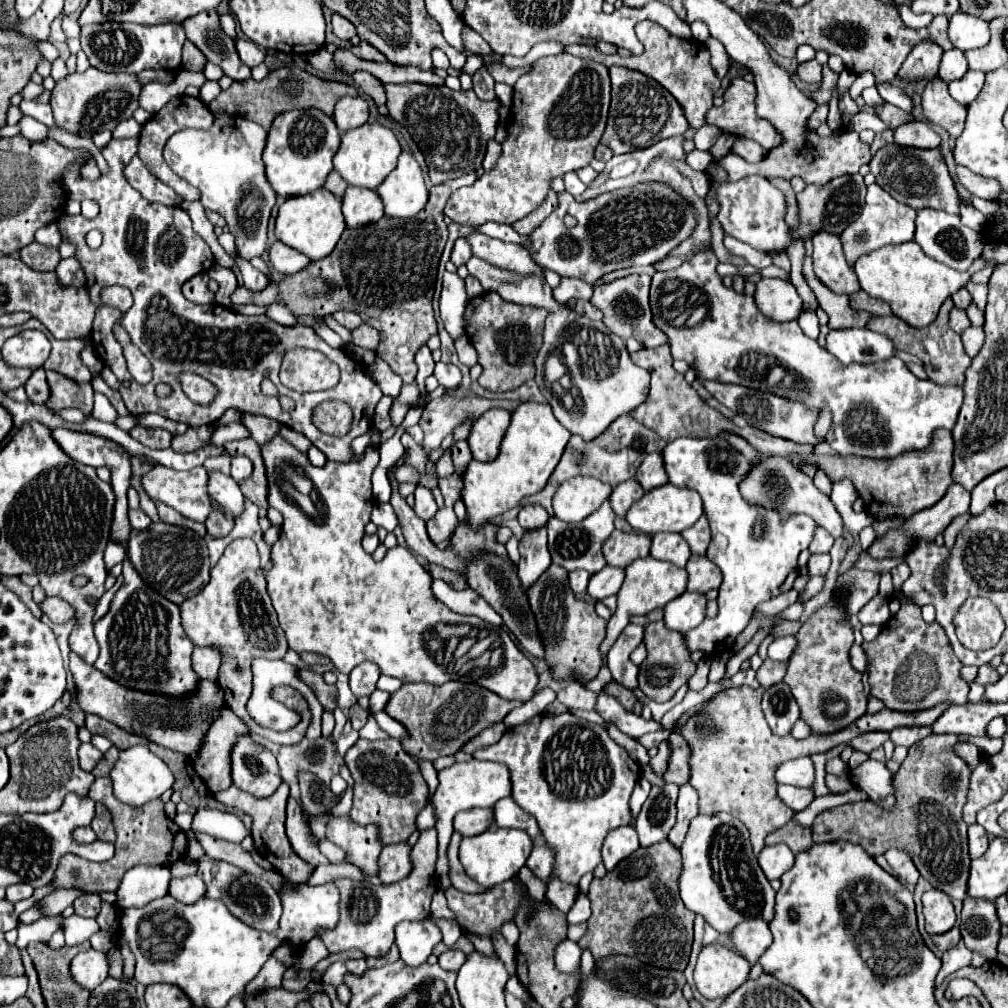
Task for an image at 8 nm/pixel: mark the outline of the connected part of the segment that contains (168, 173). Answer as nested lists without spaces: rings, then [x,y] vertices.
[[[181,96],[181,98],[173,98],[165,108],[161,108],[157,114],[153,114],[153,118],[143,126],[141,136],[139,136],[139,158],[147,164],[149,172],[153,172],[153,176],[157,176],[159,180],[163,180],[165,184],[169,184],[183,200],[199,200],[201,192],[191,186],[187,180],[179,178],[163,160],[163,144],[179,130],[185,128],[209,128],[213,124],[213,114],[209,114],[209,108],[199,100],[199,98],[191,98],[191,96]]]

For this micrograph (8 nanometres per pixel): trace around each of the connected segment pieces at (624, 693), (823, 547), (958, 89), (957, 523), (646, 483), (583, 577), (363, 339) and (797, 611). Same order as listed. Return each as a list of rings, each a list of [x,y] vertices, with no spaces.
[[[611,680],[607,686],[605,686],[605,692],[609,692],[609,694],[613,694],[627,710],[633,710],[633,704],[637,702],[637,698],[635,698],[635,694],[631,692],[631,690],[627,690],[627,688],[623,688],[621,684],[617,684],[615,680]]]
[[[817,526],[817,528],[815,528],[815,538],[813,538],[813,542],[809,544],[809,550],[815,552],[815,554],[823,554],[823,552],[829,552],[831,546],[833,546],[833,538],[831,538],[825,530],[821,530],[821,528]]]
[[[969,70],[961,80],[949,82],[949,92],[957,102],[969,106],[983,90],[983,84],[985,84],[985,74]]]
[[[969,513],[958,516],[945,529],[945,531],[943,533],[944,545],[948,549],[953,548],[957,535],[959,534],[959,532],[961,531],[963,526],[967,523],[967,521],[969,520],[970,517],[971,517],[971,514],[969,514]]]
[[[653,452],[649,454],[641,468],[637,470],[637,482],[643,486],[643,490],[651,490],[651,488],[657,488],[657,486],[663,486],[667,484],[667,472],[665,472],[665,466],[663,466],[663,454],[661,452]]]
[[[575,570],[575,572],[571,572],[569,574],[569,584],[571,584],[571,588],[573,588],[573,592],[575,594],[579,594],[579,592],[585,592],[587,590],[587,582],[589,582],[589,572],[587,570]]]
[[[361,324],[359,328],[351,330],[351,342],[355,346],[375,350],[377,348],[377,340],[379,340],[379,332],[375,328],[369,328],[367,324]]]
[[[795,602],[793,606],[785,608],[781,614],[777,614],[775,618],[781,618],[781,620],[799,620],[801,618],[801,612],[803,612],[803,604]]]

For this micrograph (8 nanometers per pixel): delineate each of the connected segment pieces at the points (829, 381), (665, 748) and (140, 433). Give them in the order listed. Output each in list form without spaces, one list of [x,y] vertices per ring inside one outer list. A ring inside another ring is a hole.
[[[697,254],[691,260],[687,260],[681,268],[667,270],[667,272],[655,272],[651,280],[651,312],[653,312],[653,324],[667,336],[667,344],[671,348],[671,354],[675,360],[685,360],[689,368],[697,372],[697,378],[701,380],[717,380],[725,384],[743,384],[739,376],[739,362],[741,356],[747,352],[757,352],[757,354],[767,354],[777,358],[779,366],[783,366],[787,372],[795,372],[799,378],[799,384],[793,388],[781,386],[780,394],[791,400],[801,400],[809,406],[823,406],[823,402],[829,404],[833,412],[833,424],[829,430],[829,444],[831,448],[841,454],[841,456],[863,456],[863,458],[895,458],[903,452],[909,450],[925,450],[931,444],[931,432],[937,428],[947,428],[951,430],[957,412],[961,408],[963,400],[963,388],[941,388],[939,384],[933,384],[931,380],[919,380],[915,374],[909,372],[903,360],[893,356],[889,364],[873,364],[873,368],[865,368],[863,364],[849,364],[843,366],[837,362],[825,348],[817,344],[817,340],[807,338],[797,320],[791,322],[773,322],[761,314],[753,298],[737,294],[733,288],[723,286],[723,278],[715,272],[719,260],[715,254]],[[867,404],[875,410],[879,424],[883,426],[887,438],[885,442],[877,444],[857,444],[851,440],[847,432],[847,422],[845,414],[853,410],[853,406]]]
[[[663,742],[661,746],[659,746],[659,752],[657,752],[657,756],[655,758],[651,758],[651,766],[653,766],[653,770],[657,772],[657,774],[663,774],[665,772],[665,768],[667,768],[667,758],[669,758],[669,744],[667,742]]]
[[[135,426],[131,434],[149,448],[167,448],[171,446],[171,438],[173,438],[171,432],[163,428],[143,428],[143,426]]]

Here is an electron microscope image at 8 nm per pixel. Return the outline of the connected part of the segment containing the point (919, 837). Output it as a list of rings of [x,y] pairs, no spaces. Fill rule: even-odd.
[[[931,734],[913,744],[893,778],[897,794],[897,808],[893,812],[881,812],[871,800],[829,808],[815,818],[813,840],[849,840],[863,846],[869,856],[899,848],[911,856],[921,876],[933,888],[943,890],[951,898],[963,900],[967,896],[971,864],[967,852],[967,824],[963,822],[971,768],[957,756],[955,744],[959,744],[957,734]]]

